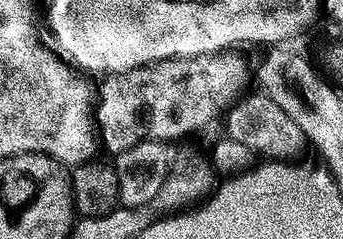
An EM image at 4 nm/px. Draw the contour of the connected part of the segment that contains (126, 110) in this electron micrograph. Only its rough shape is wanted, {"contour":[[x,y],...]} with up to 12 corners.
{"contour":[[241,51],[105,77],[100,144],[175,142],[230,111]]}

